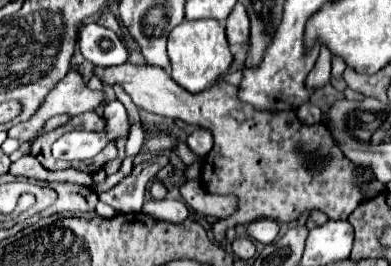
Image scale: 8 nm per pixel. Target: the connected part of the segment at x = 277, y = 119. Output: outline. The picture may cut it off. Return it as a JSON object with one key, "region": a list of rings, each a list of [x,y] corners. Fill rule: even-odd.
{"region":[[[119,65],[113,69],[95,69],[95,75],[101,77],[103,85],[117,85],[121,83],[123,89],[131,95],[133,103],[139,109],[145,109],[149,113],[161,115],[161,117],[171,117],[171,119],[181,119],[185,123],[209,129],[213,133],[215,145],[213,149],[201,159],[201,179],[203,185],[209,193],[215,195],[235,195],[237,197],[237,211],[229,215],[227,219],[219,219],[213,225],[213,235],[217,241],[225,239],[225,229],[235,227],[235,225],[247,225],[255,219],[267,217],[275,219],[277,223],[289,223],[295,221],[301,213],[319,209],[329,215],[329,219],[347,219],[349,213],[359,207],[363,201],[367,201],[367,195],[361,191],[363,185],[375,181],[375,175],[371,167],[365,165],[355,165],[349,161],[337,141],[333,139],[331,131],[327,129],[325,123],[315,123],[307,125],[303,123],[295,111],[285,111],[285,113],[261,113],[253,109],[251,105],[245,105],[243,101],[237,101],[237,87],[217,81],[209,89],[201,93],[185,93],[165,69],[153,67],[153,65]],[[357,169],[363,169],[357,173]]]}

